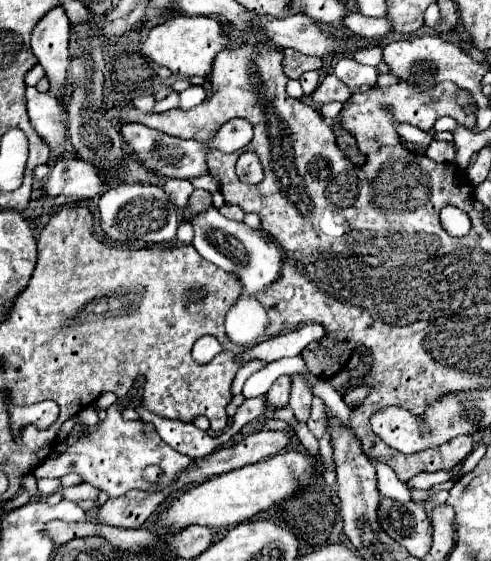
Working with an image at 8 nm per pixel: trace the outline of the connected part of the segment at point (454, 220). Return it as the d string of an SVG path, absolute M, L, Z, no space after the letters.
M444 206L440 212L440 222L442 228L450 234L450 236L466 236L470 232L470 218L466 212L458 210L456 206Z

